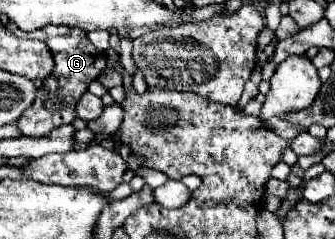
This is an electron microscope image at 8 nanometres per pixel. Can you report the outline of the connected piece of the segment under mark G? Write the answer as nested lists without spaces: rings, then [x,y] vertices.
[[[47,25],[39,31],[29,33],[27,37],[43,39],[55,57],[55,69],[39,87],[39,93],[37,93],[33,105],[27,107],[25,113],[21,115],[21,119],[17,121],[17,129],[23,137],[39,139],[43,135],[49,135],[49,131],[53,131],[53,127],[61,127],[61,125],[73,123],[77,119],[77,115],[75,115],[77,99],[87,91],[87,85],[91,81],[95,81],[99,77],[99,73],[105,69],[107,59],[105,59],[103,51],[95,49],[95,45],[89,41],[85,31],[77,31],[71,27]]]

